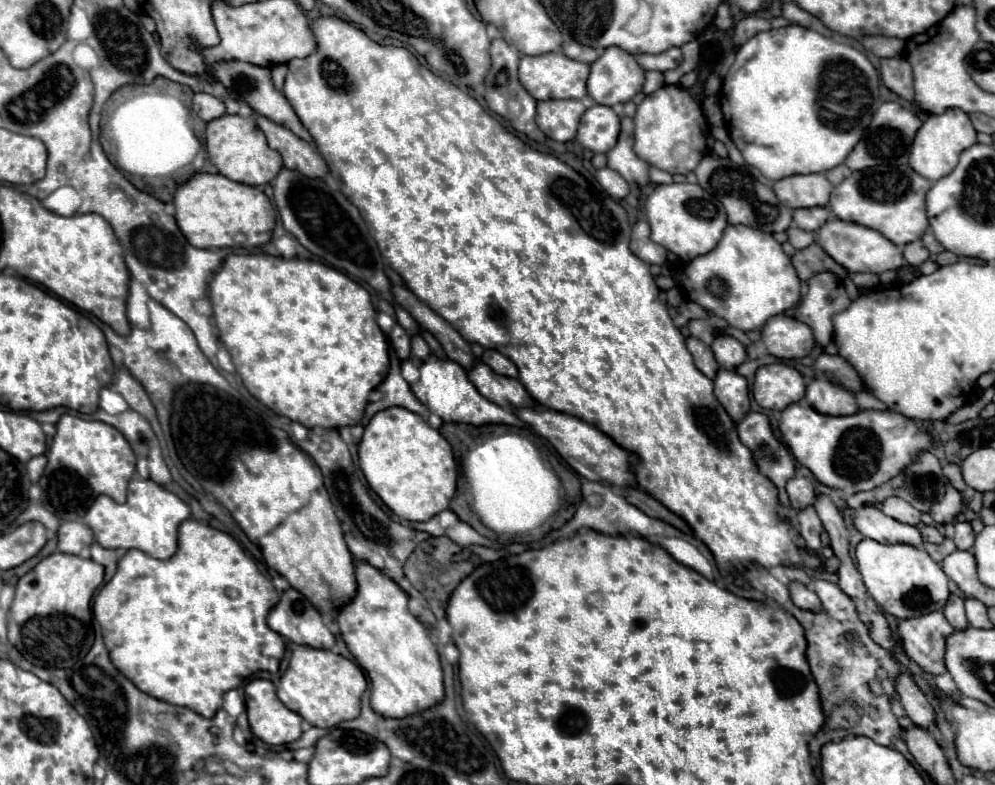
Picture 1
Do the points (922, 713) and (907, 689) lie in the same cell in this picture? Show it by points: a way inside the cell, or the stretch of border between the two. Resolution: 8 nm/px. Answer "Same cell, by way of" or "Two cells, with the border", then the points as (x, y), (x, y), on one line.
Same cell, by way of (912, 701)

